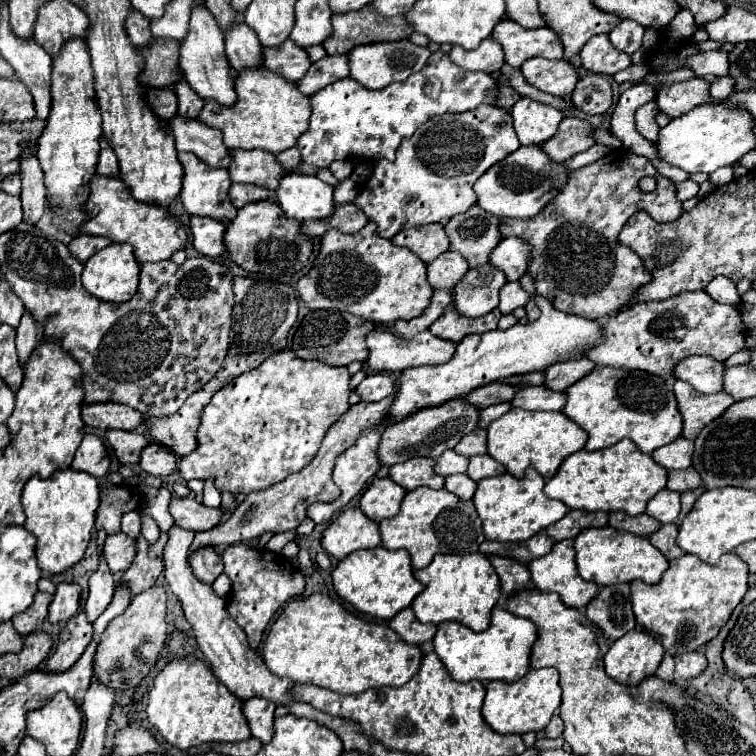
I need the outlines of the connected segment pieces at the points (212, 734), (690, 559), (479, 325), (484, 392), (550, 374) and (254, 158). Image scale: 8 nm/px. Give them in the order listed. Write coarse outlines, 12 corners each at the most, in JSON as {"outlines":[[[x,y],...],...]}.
{"outlines":[[[173,658],[147,718],[169,744],[247,740],[243,702],[205,662]],[[737,554],[631,582],[637,624],[667,654],[701,650],[747,592]],[[453,304],[431,324],[433,336],[457,344],[463,336],[495,330],[501,310],[465,318]],[[491,382],[467,394],[477,408],[511,402],[515,386]],[[587,358],[553,364],[545,386],[567,390],[587,376],[595,364]],[[231,150],[233,182],[275,190],[287,174],[265,150]]]}

